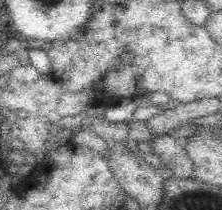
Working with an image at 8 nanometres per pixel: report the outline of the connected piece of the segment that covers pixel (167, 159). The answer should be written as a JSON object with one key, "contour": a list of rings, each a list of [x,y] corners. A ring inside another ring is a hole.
{"contour":[[[167,134],[155,135],[150,142],[152,153],[156,153],[165,167],[173,171],[173,177],[181,180],[194,178],[194,163],[188,158],[184,144]]]}

